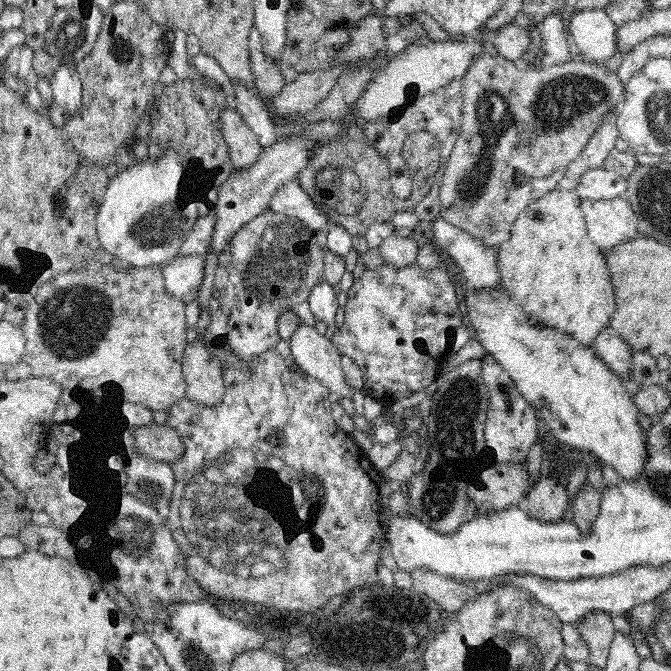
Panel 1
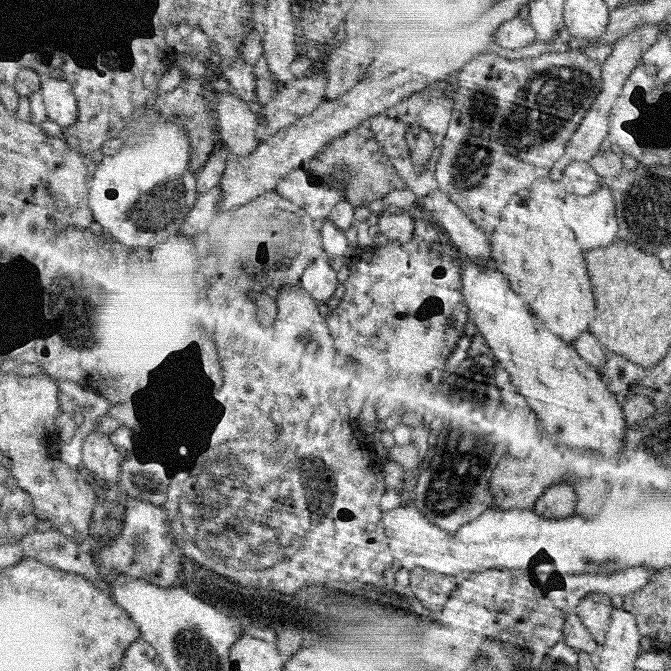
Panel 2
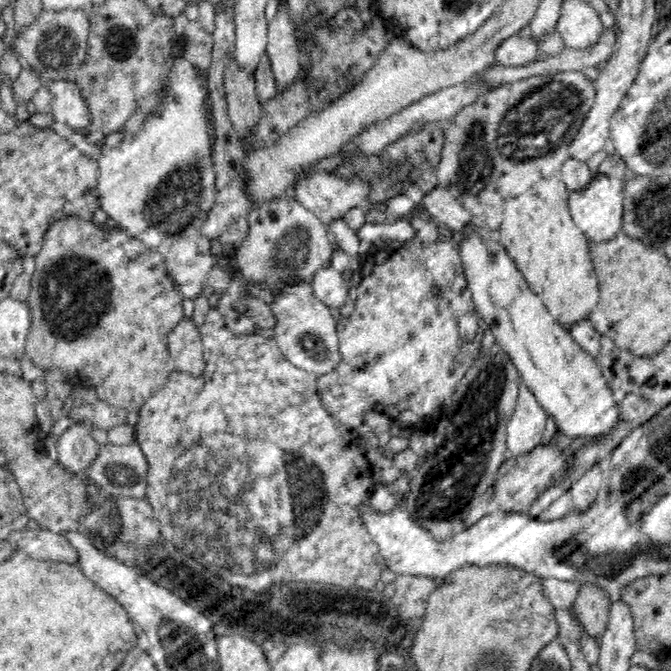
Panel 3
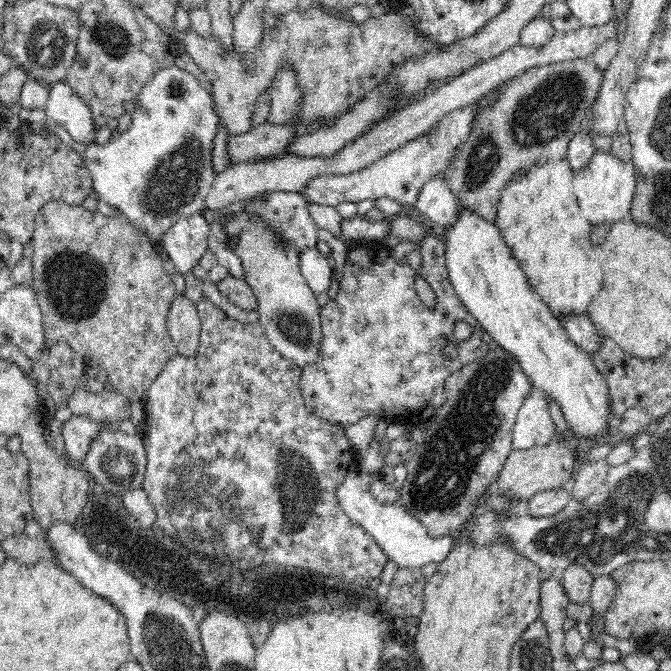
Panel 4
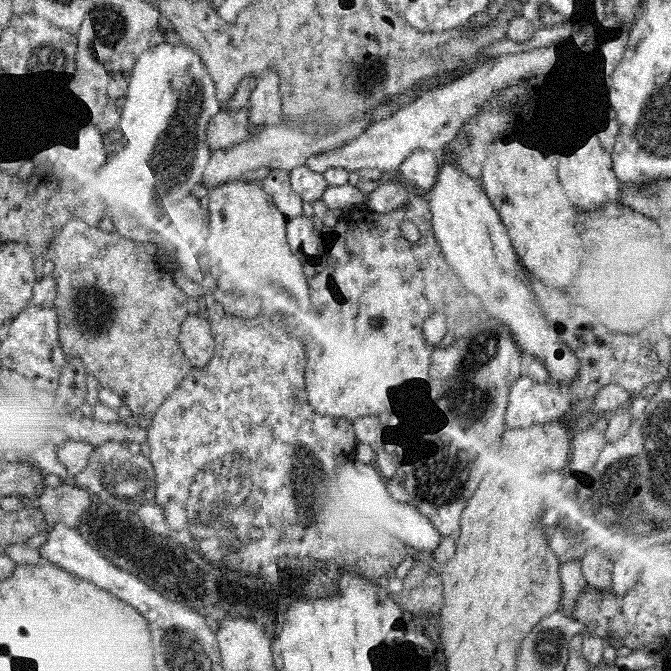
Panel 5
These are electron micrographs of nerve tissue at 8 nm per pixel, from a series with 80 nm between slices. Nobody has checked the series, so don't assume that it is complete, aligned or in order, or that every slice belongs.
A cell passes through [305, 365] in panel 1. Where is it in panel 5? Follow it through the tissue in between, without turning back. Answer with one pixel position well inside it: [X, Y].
[247, 229]

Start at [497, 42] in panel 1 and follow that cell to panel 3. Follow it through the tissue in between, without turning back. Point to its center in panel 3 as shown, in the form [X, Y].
[519, 51]

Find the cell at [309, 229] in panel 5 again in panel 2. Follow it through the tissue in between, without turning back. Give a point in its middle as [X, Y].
[320, 280]

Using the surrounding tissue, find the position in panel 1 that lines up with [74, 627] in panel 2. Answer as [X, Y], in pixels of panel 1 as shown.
[76, 617]

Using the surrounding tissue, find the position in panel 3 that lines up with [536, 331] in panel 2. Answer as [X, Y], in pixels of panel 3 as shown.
[545, 331]

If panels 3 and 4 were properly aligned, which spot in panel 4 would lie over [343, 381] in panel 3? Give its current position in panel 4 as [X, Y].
[334, 374]

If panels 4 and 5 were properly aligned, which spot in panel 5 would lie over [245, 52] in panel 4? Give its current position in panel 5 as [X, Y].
[235, 27]

